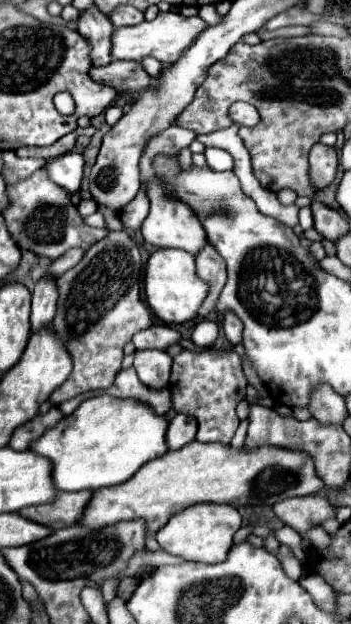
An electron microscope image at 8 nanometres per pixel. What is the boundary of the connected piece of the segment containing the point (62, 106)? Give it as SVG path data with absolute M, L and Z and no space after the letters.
M60 92L54 96L54 104L57 110L64 115L64 110L74 109L75 103L70 93Z

